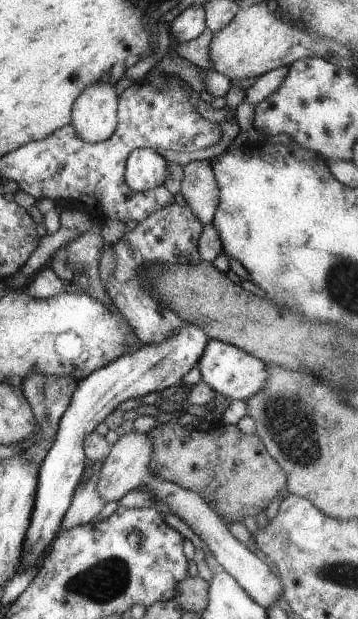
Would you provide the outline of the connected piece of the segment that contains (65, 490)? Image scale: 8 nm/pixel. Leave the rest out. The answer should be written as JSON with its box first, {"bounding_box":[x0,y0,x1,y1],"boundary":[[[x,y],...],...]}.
{"bounding_box":[20,322,211,568],"boundary":[[[183,322],[171,338],[165,338],[157,344],[142,344],[133,354],[125,354],[77,381],[77,390],[73,392],[67,411],[59,420],[55,442],[39,469],[35,508],[20,557],[23,558],[23,566],[33,568],[39,562],[41,554],[45,552],[43,548],[51,542],[51,538],[55,538],[65,512],[71,507],[75,490],[82,482],[85,466],[89,466],[83,449],[85,438],[94,432],[121,402],[149,393],[159,393],[172,385],[180,384],[183,376],[197,366],[209,340],[211,338],[207,336],[207,332],[189,322]]]}

